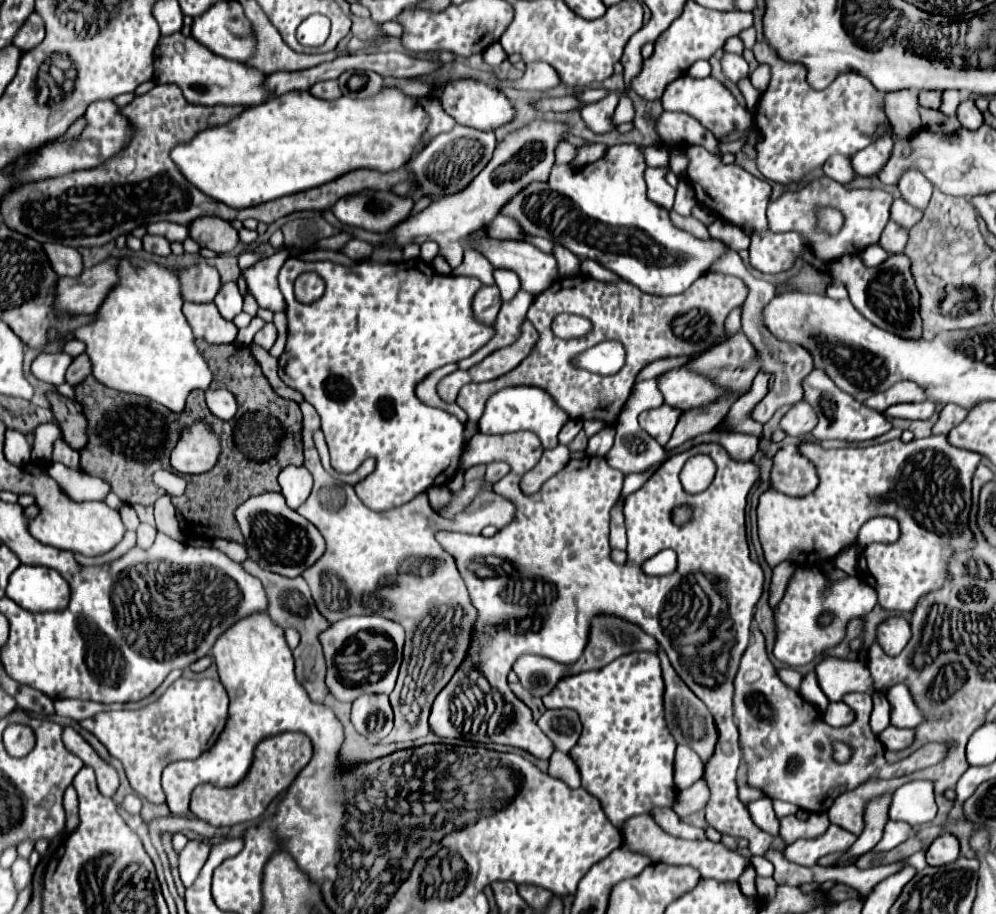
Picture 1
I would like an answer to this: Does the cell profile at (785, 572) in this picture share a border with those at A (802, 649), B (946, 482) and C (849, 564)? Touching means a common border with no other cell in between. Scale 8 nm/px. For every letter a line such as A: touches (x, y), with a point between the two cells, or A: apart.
A: touches (786, 587)
B: touches (788, 561)
C: apart

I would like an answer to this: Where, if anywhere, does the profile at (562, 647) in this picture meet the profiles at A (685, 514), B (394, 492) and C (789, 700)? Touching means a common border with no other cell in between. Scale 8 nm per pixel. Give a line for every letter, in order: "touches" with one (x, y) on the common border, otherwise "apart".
A: touches (679, 505)
B: touches (461, 455)
C: touches (738, 736)

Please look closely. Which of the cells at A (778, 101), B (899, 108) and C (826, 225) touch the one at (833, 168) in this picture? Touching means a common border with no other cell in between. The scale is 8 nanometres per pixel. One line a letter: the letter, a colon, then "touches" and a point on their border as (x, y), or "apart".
A: touches (833, 155)
B: apart
C: apart

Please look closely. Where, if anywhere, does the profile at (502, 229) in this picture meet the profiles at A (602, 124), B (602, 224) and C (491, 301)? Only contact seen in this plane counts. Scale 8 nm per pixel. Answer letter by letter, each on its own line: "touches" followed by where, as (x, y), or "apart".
A: apart
B: touches (513, 220)
C: apart

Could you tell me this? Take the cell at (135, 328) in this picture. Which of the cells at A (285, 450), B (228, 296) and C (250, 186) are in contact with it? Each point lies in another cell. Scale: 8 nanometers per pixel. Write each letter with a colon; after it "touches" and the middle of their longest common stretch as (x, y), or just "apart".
A: touches (205, 360)
B: apart
C: apart

